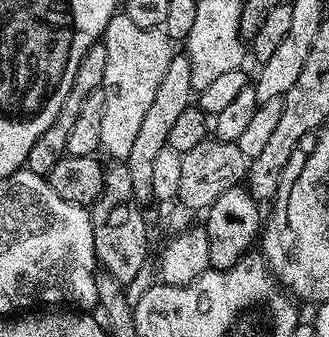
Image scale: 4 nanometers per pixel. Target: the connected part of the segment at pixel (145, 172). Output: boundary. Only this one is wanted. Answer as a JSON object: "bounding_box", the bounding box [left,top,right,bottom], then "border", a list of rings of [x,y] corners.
{"bounding_box":[125,54,195,205],"border":[[[172,54],[169,69],[165,69],[165,77],[161,81],[161,86],[157,88],[157,94],[153,96],[153,102],[145,118],[143,118],[137,138],[135,138],[129,152],[129,157],[125,160],[129,169],[129,177],[133,179],[133,197],[140,205],[147,205],[147,202],[152,202],[155,199],[153,193],[153,165],[160,155],[161,149],[167,147],[169,132],[173,124],[177,122],[177,116],[180,113],[185,113],[185,109],[192,106],[195,94],[193,73],[190,70],[186,54]]]}

